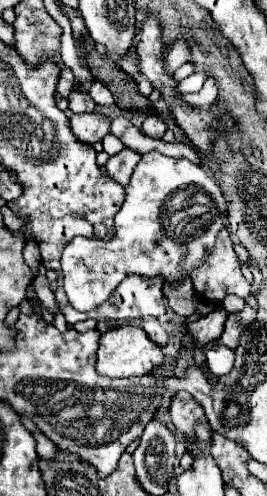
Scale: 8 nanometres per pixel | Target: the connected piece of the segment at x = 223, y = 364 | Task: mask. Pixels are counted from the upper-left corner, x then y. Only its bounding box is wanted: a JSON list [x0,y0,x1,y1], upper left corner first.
[206,341,234,377]

